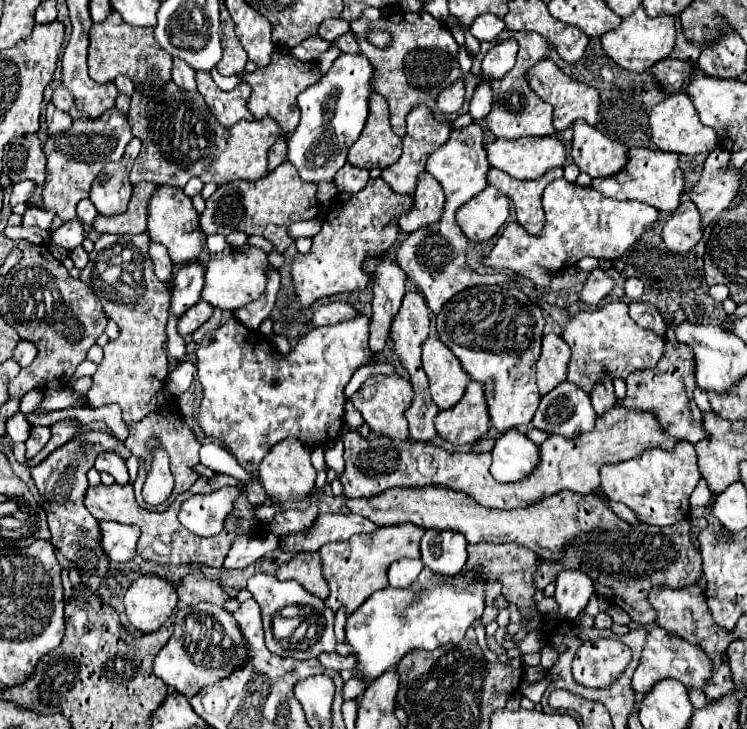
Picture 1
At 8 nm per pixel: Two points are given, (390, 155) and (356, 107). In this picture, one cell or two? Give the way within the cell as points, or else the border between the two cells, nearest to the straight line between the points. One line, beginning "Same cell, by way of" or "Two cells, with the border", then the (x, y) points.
Two cells, with the border (347, 163), (349, 149), (353, 147), (354, 142), (358, 140), (362, 130), (365, 128), (366, 120), (369, 116), (369, 97), (373, 91)

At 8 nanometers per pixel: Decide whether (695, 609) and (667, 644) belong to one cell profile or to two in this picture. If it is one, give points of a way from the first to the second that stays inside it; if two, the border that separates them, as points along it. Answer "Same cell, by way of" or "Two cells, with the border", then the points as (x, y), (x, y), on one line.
Two cells, with the border (656, 626), (678, 636), (678, 638), (687, 640), (690, 644), (697, 644), (697, 647), (700, 647), (713, 662), (713, 675)

